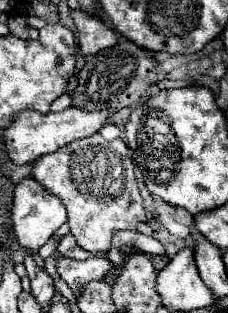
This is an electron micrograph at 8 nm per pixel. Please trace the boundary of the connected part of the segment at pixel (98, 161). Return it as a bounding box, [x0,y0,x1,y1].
[31,133,145,253]

